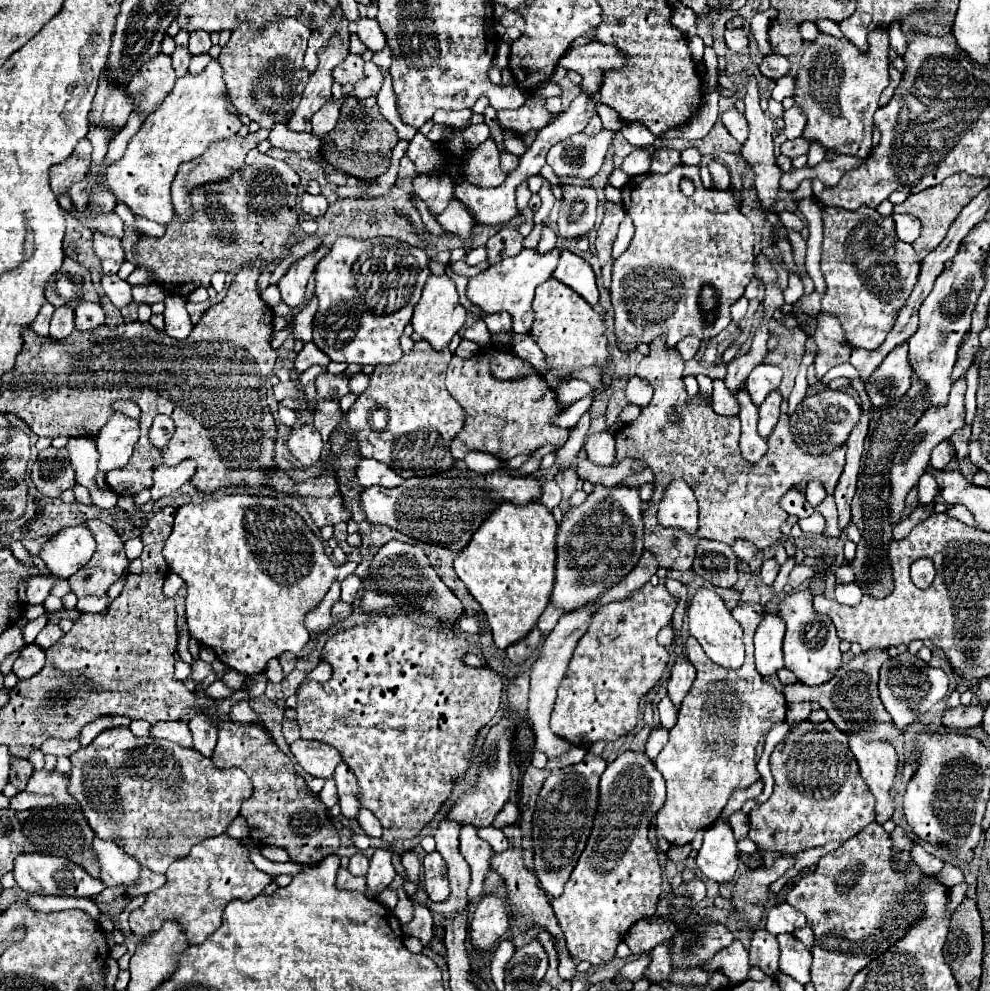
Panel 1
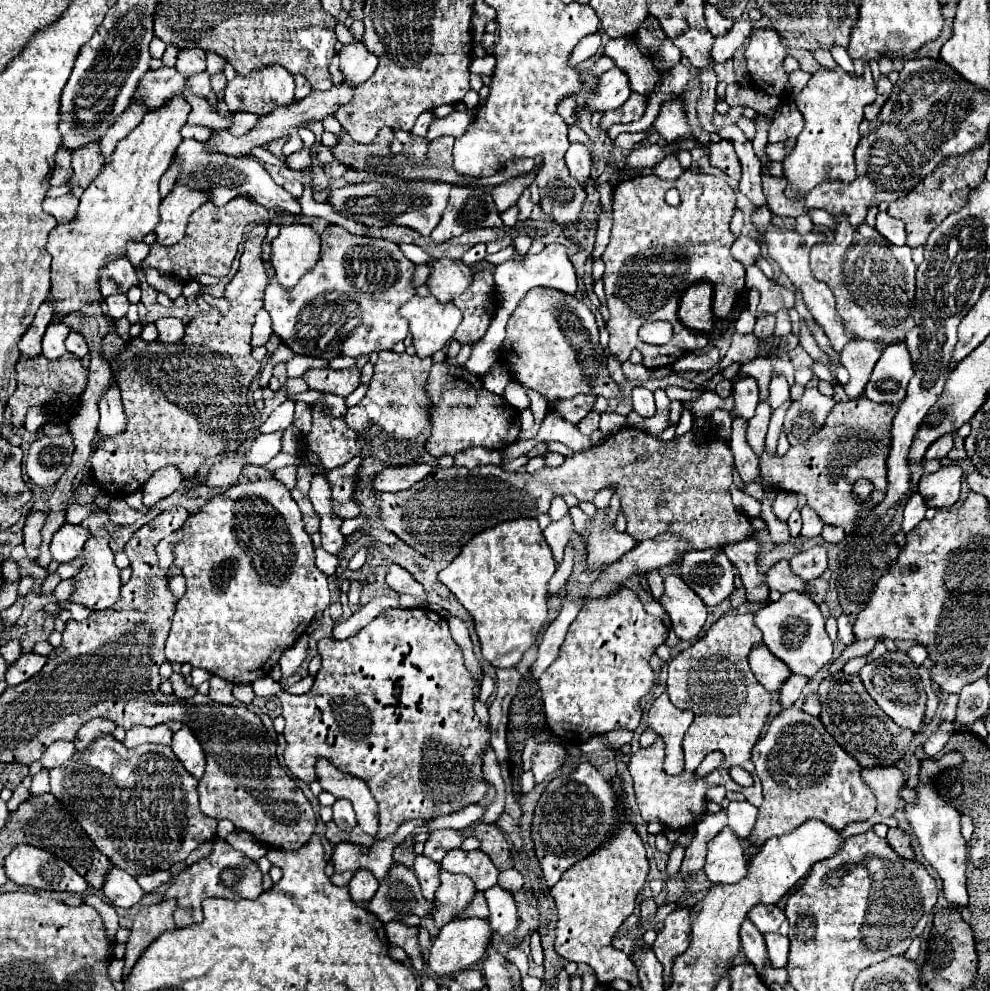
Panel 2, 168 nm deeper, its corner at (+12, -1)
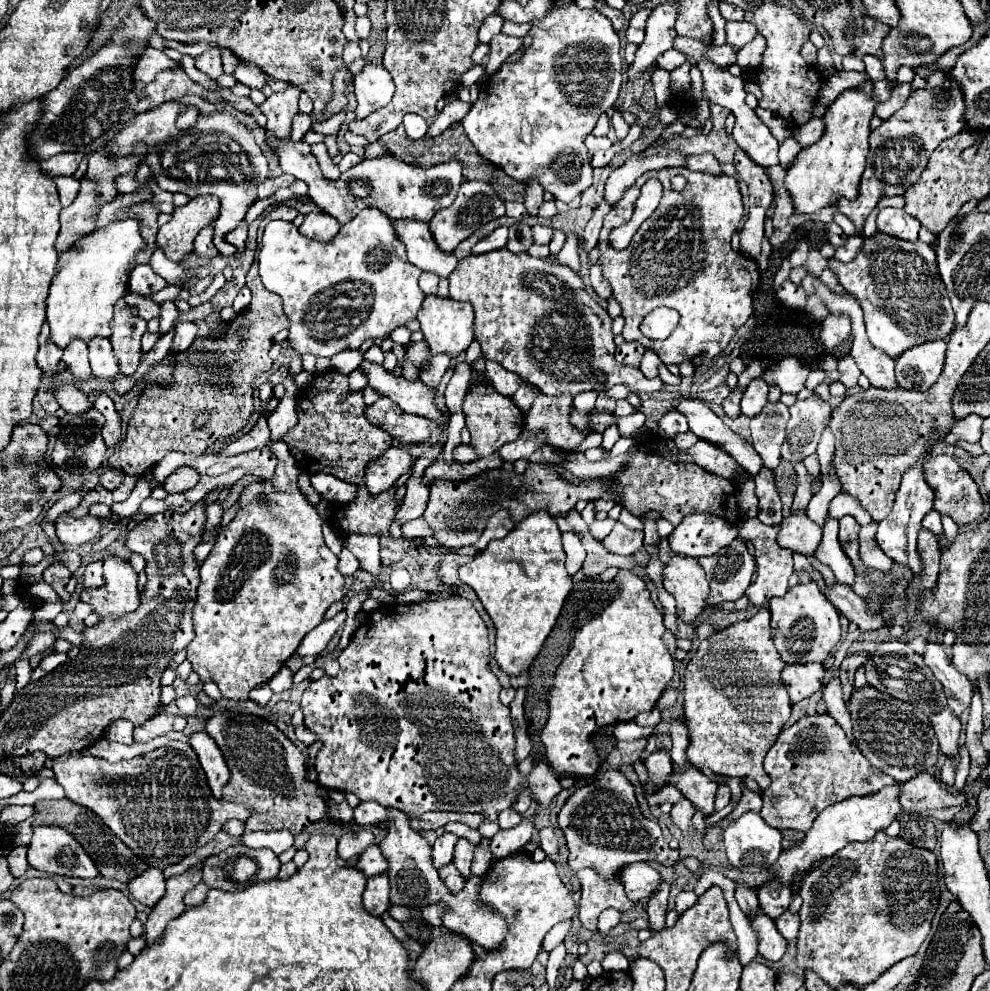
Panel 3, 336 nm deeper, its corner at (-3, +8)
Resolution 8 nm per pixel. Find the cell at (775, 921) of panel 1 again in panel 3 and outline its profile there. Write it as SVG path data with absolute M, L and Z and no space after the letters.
M779 882L775 886L761 886L759 888L759 906L761 910L771 918L779 918L791 904L793 892L787 886L779 886Z

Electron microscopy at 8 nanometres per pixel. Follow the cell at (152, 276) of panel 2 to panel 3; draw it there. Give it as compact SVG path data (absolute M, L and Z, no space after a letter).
M195 196L183 206L175 206L171 220L157 232L157 244L171 262L185 260L193 250L193 240L219 214L219 198Z

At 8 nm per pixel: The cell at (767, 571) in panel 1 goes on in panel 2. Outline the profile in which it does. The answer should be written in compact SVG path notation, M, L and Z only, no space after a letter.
M788 561L776 563L774 567L768 569L766 575L768 575L768 577L766 577L766 583L768 583L770 589L776 589L776 591L780 591L780 593L800 591L800 593L810 595L810 591L808 591L808 589L810 589L810 587L808 587L808 581L800 579L798 575L794 575Z

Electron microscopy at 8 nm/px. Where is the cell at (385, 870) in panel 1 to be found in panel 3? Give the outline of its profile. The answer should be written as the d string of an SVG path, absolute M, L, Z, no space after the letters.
M377 874L367 878L367 886L363 892L365 910L373 916L381 916L389 908L389 878L387 874Z

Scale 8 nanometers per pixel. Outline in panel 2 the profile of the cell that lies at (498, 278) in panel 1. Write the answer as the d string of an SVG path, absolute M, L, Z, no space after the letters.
M448 257L428 261L430 275L426 279L430 295L438 301L448 303L454 295L462 293L472 283L472 271L462 261L452 261Z

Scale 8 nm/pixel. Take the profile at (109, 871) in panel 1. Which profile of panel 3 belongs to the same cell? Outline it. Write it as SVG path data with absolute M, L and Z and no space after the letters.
M149 868L145 870L141 876L133 878L129 882L129 892L135 900L139 900L141 904L147 906L155 906L157 900L165 894L165 878L161 874L161 870L157 868Z

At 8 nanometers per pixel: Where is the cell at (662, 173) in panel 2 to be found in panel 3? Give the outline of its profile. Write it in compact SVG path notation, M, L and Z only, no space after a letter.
M697 154L697 156L687 156L689 170L699 170L699 172L709 172L709 174L721 174L721 166L713 154Z

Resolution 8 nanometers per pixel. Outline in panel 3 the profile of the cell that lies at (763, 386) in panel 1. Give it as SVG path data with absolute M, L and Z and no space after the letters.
M755 378L751 380L751 384L745 388L743 400L741 400L741 412L745 416L755 416L763 410L763 406L767 404L767 394L769 394L769 386L765 380Z

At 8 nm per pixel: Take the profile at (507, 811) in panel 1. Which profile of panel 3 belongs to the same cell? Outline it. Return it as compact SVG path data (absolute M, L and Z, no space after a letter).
M551 828L539 830L539 844L541 844L541 848L543 848L543 852L547 856L551 856L551 854L557 852L557 838L555 838L555 834L553 834Z

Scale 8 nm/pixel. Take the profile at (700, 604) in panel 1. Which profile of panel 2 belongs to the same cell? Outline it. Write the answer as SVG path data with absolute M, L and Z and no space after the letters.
M674 573L664 577L664 593L660 605L672 621L672 631L682 641L692 641L700 635L706 623L706 605L702 599Z

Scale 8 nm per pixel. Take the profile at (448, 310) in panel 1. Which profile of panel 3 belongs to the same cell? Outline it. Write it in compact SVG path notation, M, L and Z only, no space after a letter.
M427 296L417 314L417 320L421 322L421 330L425 334L431 354L451 354L451 358L455 358L457 354L467 350L469 344L473 342L473 306L469 302Z

